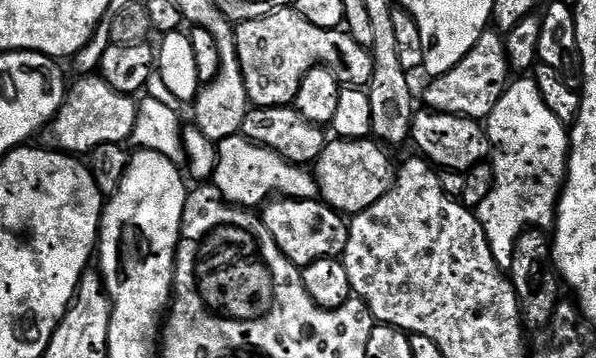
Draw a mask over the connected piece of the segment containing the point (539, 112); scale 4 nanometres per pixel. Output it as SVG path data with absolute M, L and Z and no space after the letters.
M534 78L515 79L500 98L500 102L496 102L492 114L486 117L484 127L492 149L494 185L488 198L480 202L476 215L492 246L492 258L496 258L502 269L509 270L516 242L522 237L522 233L527 230L553 229L558 219L558 202L562 198L570 167L570 133L567 125L556 118L545 105Z

